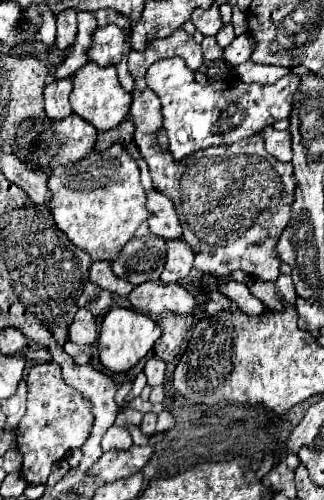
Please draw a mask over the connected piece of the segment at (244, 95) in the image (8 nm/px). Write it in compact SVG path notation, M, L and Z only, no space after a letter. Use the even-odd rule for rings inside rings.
M159 59L147 69L147 85L153 89L163 105L163 129L167 131L169 137L169 151L173 157L179 161L185 155L191 155L195 151L207 149L211 145L231 145L241 139L251 137L255 131L273 125L279 119L285 119L291 115L291 105L293 97L299 89L301 77L299 75L285 75L273 85L259 85L259 83L243 83L237 77L225 77L225 79L209 79L205 85L197 83L193 79L193 71L183 63L183 59Z

